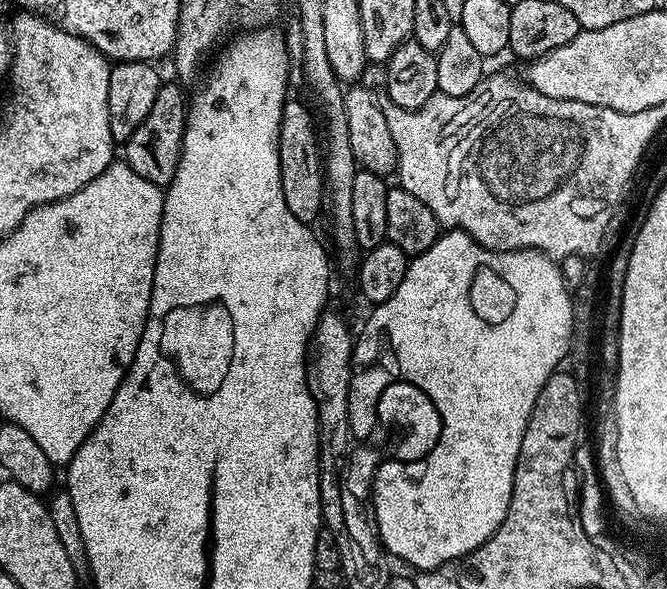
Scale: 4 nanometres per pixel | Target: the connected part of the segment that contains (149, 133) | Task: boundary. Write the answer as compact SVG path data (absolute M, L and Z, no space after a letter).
M161 83L158 95L154 98L154 106L150 106L150 114L146 114L146 122L130 134L130 138L123 145L123 159L146 182L154 182L161 186L167 186L174 178L180 161L180 151L184 141L184 122L186 119L186 96L179 88L179 83Z

